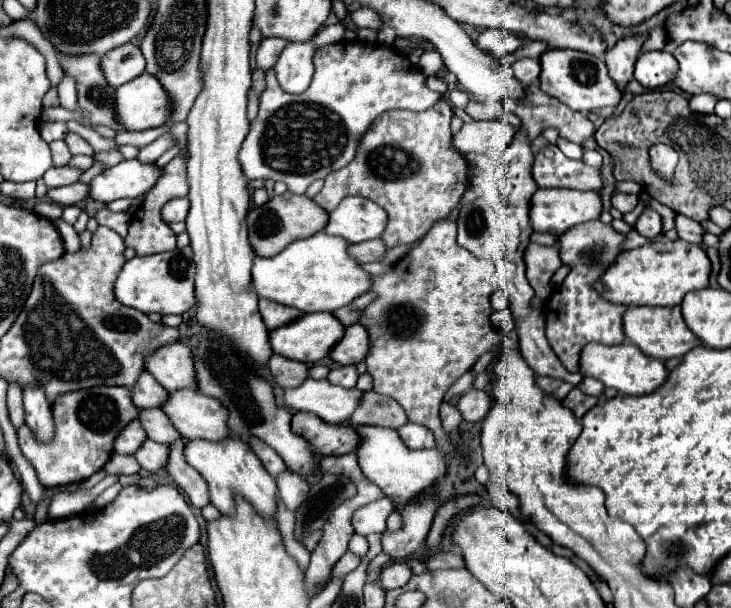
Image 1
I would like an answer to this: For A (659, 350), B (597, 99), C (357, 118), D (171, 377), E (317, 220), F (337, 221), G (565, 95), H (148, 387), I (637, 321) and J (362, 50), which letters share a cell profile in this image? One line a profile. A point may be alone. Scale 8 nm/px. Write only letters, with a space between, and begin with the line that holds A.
A I
B G
C J
D
E
F
H

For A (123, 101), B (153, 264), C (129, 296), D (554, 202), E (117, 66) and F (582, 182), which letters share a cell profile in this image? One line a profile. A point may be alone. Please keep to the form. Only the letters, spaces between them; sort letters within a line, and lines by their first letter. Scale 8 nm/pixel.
A
B C
D
E
F

